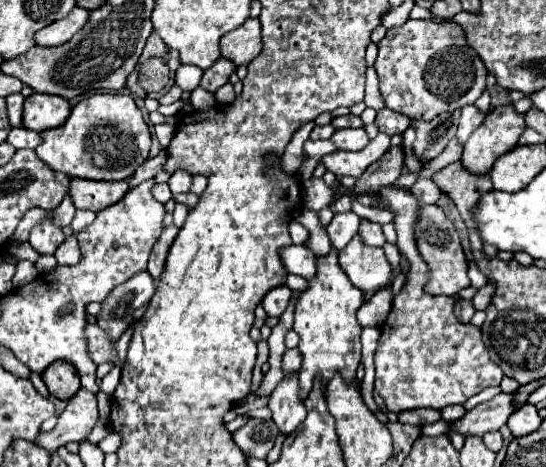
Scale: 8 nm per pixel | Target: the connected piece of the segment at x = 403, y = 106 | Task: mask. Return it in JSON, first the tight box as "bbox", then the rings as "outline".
{"bbox":[374,20,488,120],"outline":[[[408,20],[404,26],[388,30],[388,34],[378,42],[378,50],[380,52],[374,68],[378,72],[384,106],[402,112],[414,120],[432,120],[442,112],[460,110],[468,104],[474,104],[486,90],[488,70],[480,56],[476,54],[476,50],[468,46],[464,30],[454,22],[434,24],[428,20]]]}

